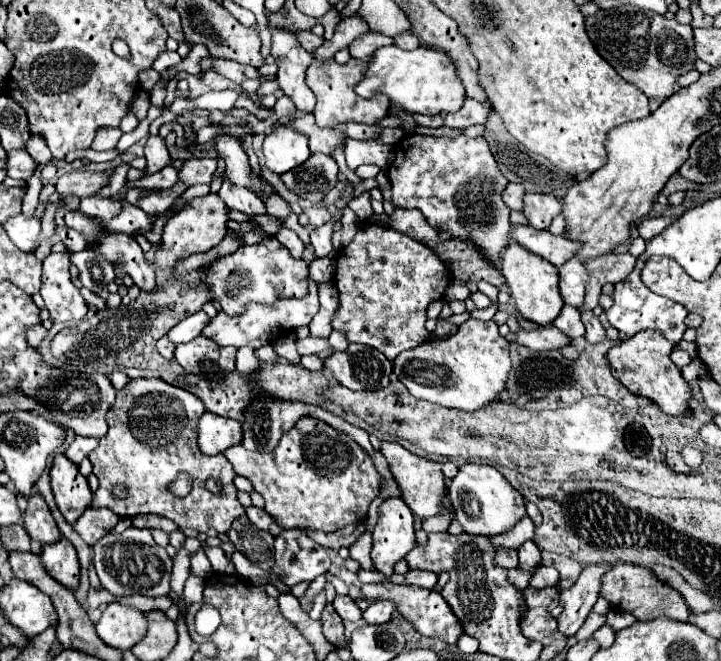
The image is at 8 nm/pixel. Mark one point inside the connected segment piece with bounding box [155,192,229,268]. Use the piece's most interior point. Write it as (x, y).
(201, 225)

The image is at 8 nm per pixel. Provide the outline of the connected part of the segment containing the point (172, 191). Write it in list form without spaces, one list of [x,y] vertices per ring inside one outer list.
[[[179,180],[173,188],[153,192],[153,194],[149,194],[147,198],[139,200],[139,206],[141,206],[141,210],[145,210],[147,214],[161,214],[161,212],[169,210],[171,204],[175,202],[175,198],[179,198],[185,190],[187,190],[187,184]]]

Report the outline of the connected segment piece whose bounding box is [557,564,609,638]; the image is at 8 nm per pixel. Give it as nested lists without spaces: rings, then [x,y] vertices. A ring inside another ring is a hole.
[[[589,566],[581,572],[577,582],[561,592],[561,606],[563,612],[557,618],[559,620],[559,630],[567,638],[575,636],[575,632],[583,626],[587,620],[593,604],[599,598],[599,588],[601,588],[601,576],[609,570],[609,566]]]

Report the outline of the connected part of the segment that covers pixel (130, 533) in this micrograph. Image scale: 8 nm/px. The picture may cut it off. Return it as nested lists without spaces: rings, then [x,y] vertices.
[[[127,528],[121,534],[109,532],[93,546],[93,564],[97,570],[97,576],[101,580],[101,586],[109,590],[115,596],[131,596],[131,594],[145,594],[145,596],[165,596],[169,594],[169,576],[173,568],[173,560],[161,548],[155,544],[151,530],[143,528]]]

